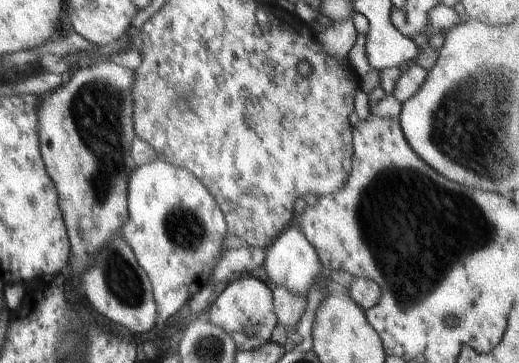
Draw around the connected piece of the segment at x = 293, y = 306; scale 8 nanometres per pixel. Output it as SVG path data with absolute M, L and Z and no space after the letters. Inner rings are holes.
M268 281L266 286L272 292L273 315L277 320L277 325L283 327L287 334L301 320L306 310L307 300L304 296L298 296L290 292L288 288L278 286L274 282Z

